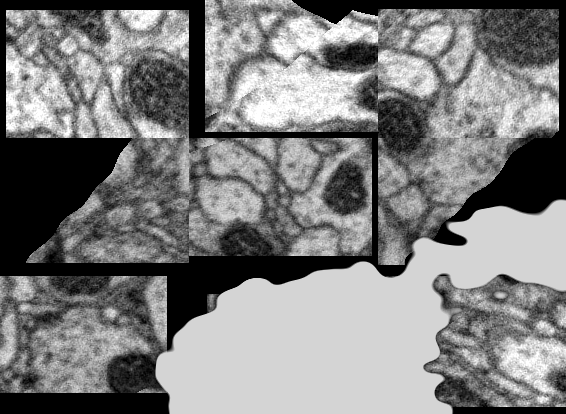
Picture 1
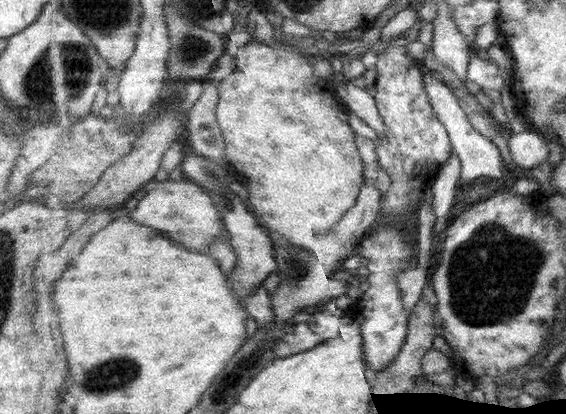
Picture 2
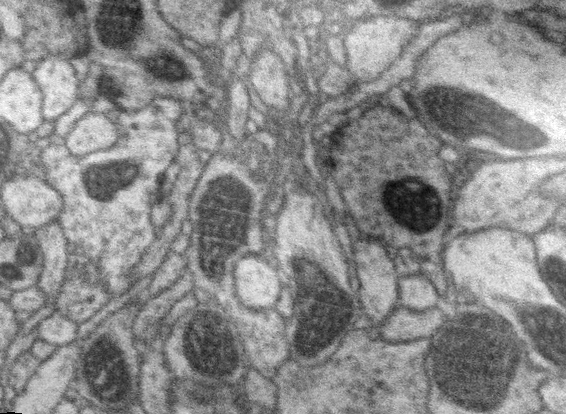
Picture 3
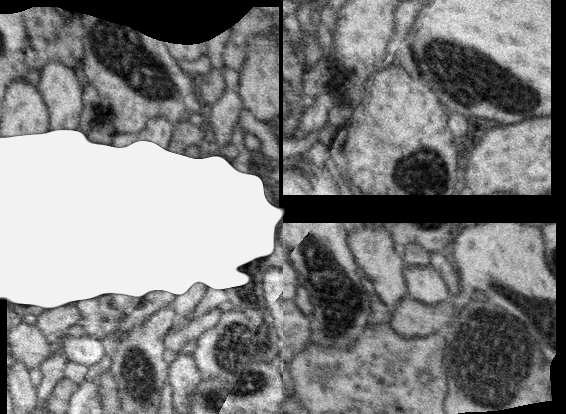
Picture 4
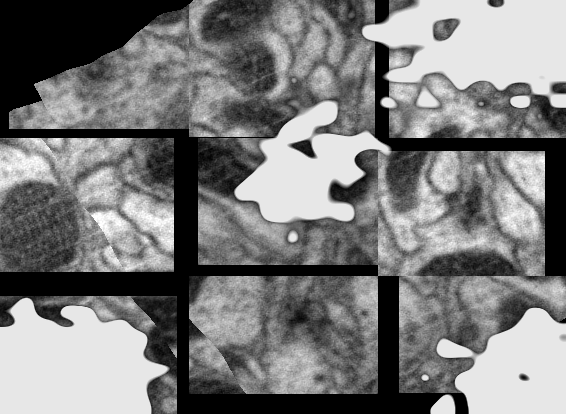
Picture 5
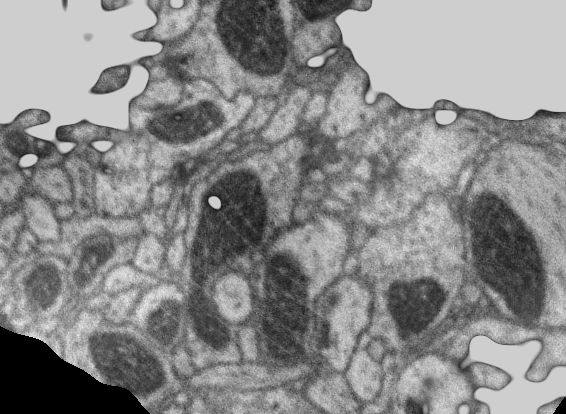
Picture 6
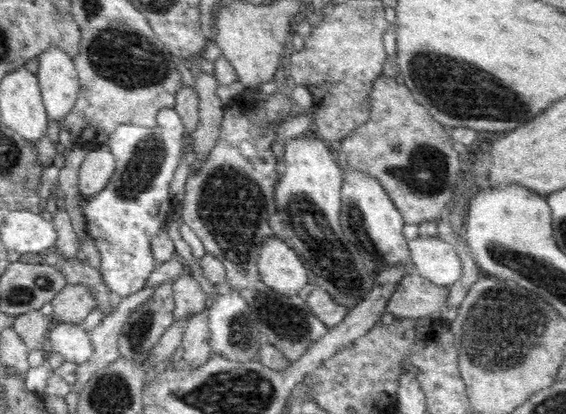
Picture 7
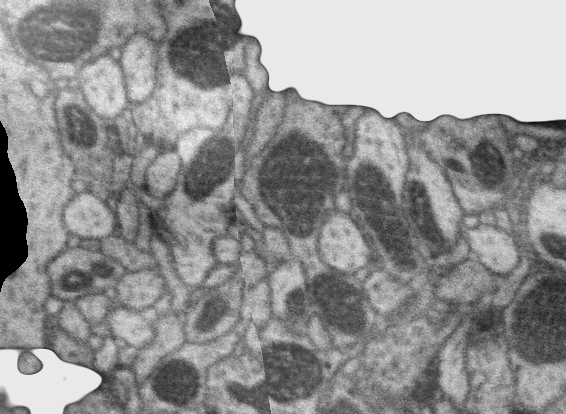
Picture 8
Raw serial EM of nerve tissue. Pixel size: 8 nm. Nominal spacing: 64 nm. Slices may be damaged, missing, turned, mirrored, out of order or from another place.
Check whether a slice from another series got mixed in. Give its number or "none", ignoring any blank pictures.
2

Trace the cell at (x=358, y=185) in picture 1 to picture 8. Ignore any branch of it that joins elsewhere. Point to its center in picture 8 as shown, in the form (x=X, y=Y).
(x=212, y=163)

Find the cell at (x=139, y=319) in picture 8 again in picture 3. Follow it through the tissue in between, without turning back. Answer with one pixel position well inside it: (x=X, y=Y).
(x=55, y=328)

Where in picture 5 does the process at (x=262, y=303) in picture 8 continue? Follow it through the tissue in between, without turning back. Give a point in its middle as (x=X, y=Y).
(x=287, y=19)

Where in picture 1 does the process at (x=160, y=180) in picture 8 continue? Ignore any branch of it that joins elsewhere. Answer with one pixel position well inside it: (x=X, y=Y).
(x=299, y=159)

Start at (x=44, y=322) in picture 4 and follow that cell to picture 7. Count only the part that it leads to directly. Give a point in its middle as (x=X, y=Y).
(x=73, y=303)

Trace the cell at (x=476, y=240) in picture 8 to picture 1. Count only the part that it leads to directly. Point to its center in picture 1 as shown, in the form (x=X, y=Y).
(x=435, y=39)

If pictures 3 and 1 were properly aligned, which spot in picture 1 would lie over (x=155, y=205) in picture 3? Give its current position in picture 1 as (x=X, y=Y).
(x=19, y=50)

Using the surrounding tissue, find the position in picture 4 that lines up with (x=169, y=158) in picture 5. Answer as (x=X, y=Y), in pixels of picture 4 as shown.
(x=337, y=300)

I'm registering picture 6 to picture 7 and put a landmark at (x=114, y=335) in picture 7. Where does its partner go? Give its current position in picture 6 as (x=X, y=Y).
(x=78, y=237)

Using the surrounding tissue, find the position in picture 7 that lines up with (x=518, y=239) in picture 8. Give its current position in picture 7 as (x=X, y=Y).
(x=461, y=247)

